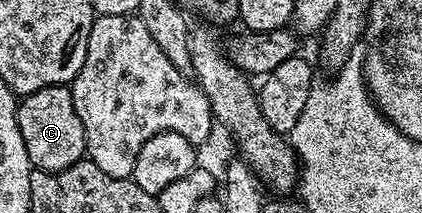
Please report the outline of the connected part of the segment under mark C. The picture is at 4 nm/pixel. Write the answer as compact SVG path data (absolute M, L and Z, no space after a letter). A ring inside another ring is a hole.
M64 84L35 90L30 96L20 97L17 105L19 134L23 134L23 146L27 146L30 165L42 172L67 170L85 156L83 122L75 114L72 91Z

